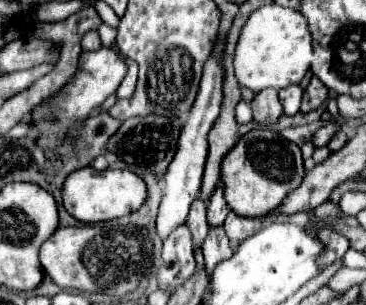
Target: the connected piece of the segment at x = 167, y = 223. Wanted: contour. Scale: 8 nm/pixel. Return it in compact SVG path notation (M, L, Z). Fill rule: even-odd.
M215 42L215 50L203 68L197 98L193 102L189 118L183 124L175 158L169 164L169 170L165 174L165 180L163 180L163 198L159 204L157 226L155 226L155 230L163 242L165 242L165 238L169 238L169 234L171 234L171 230L175 230L175 226L185 224L189 208L191 208L191 200L195 200L199 196L199 190L201 190L203 164L207 158L207 134L219 116L219 106L221 106L221 98L223 98L223 94L221 94L223 68L221 68L221 58L217 58L217 56L223 56L223 44L219 44L219 42Z

